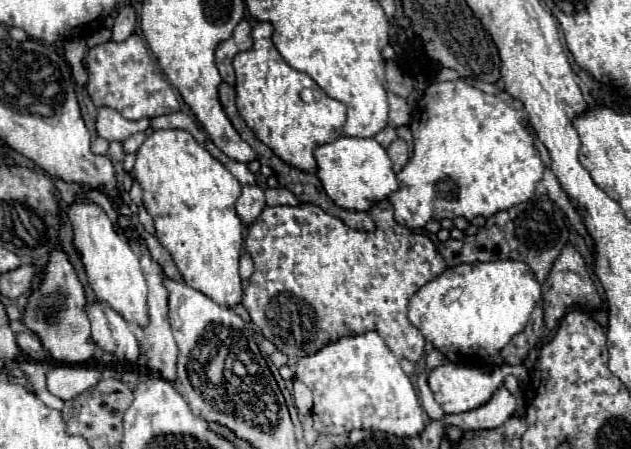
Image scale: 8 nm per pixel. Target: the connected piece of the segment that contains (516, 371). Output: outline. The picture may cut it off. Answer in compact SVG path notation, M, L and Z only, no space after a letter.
M447 362L429 374L429 388L433 390L435 402L443 408L445 414L459 414L459 412L469 412L479 406L483 406L499 386L503 386L507 374L513 374L519 381L527 381L529 372L524 365L511 366L503 364L490 371L484 371L477 366L463 366L463 364L453 364Z

